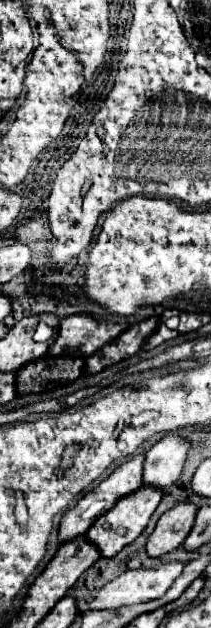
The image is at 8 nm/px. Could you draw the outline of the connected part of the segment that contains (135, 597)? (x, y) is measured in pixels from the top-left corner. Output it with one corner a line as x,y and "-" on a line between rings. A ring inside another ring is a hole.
163,563
157,569
127,571
109,581
89,603
89,609
113,609
121,605
135,605
159,599
165,595
165,591
171,587
181,571
183,563

